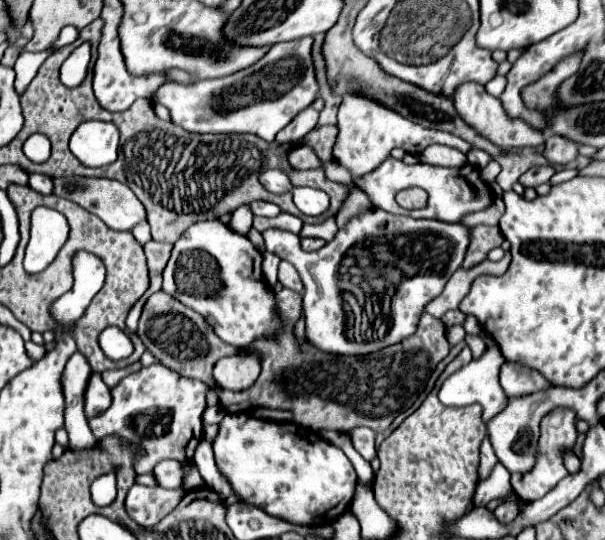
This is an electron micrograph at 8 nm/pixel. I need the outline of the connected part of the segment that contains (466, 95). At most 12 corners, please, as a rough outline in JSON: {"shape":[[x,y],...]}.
{"shape":[[484,85],[452,95],[460,117],[500,147],[538,147],[544,135],[510,119]]}

